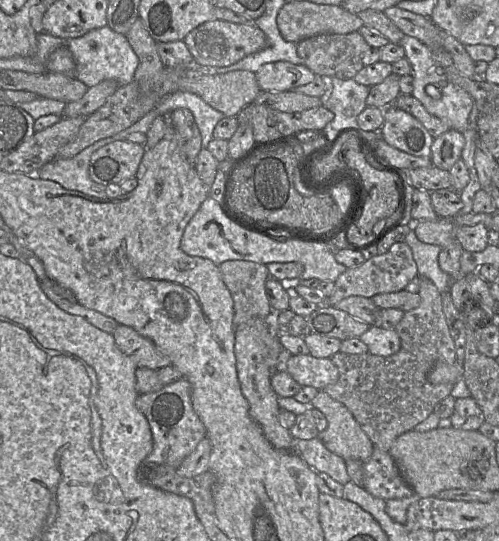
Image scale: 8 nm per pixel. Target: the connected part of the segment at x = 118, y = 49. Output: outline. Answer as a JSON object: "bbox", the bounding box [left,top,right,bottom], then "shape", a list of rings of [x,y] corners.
{"bbox":[67,25,139,88],"shape":[[[108,25],[93,29],[81,37],[69,39],[67,47],[75,61],[75,78],[88,88],[105,80],[116,81],[119,86],[127,85],[134,80],[139,58],[126,36],[113,31]]]}

